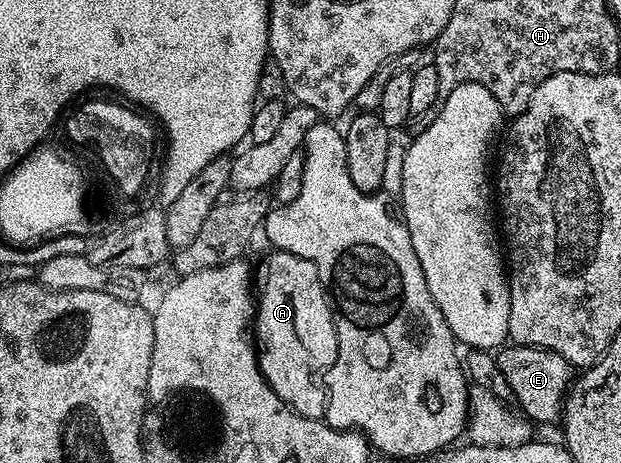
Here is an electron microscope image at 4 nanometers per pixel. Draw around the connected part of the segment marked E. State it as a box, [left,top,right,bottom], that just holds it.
[496,343,574,424]

